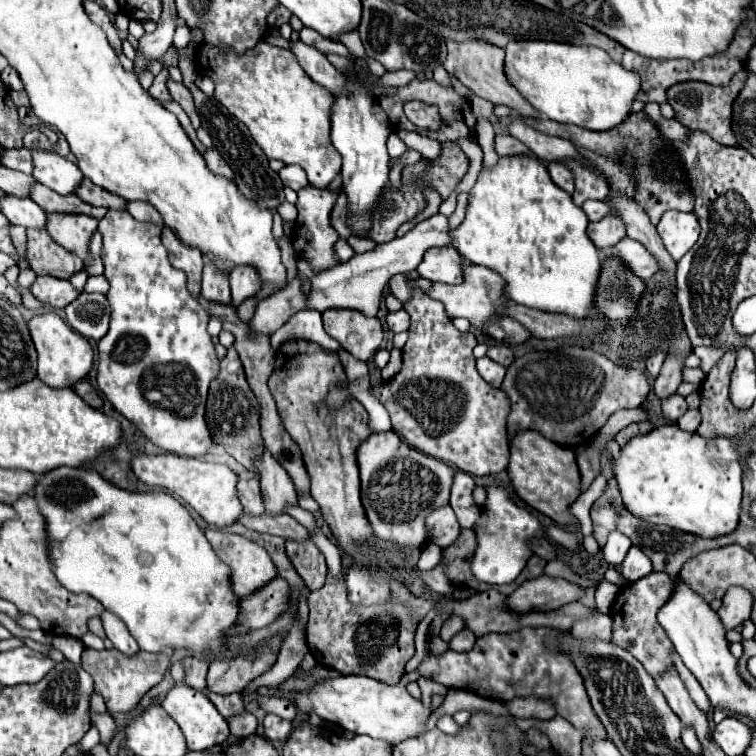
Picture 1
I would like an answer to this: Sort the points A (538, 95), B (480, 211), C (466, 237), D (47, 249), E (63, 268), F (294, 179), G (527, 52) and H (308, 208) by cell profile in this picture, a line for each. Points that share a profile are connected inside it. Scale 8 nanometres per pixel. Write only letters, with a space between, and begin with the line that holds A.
A G
B C
D E
F
H

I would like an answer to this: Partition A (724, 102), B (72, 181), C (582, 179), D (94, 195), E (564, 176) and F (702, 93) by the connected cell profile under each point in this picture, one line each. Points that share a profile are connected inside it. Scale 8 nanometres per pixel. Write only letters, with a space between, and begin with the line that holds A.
A F
B
C
D
E

